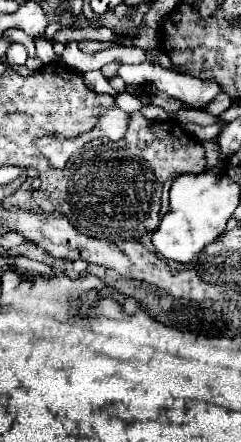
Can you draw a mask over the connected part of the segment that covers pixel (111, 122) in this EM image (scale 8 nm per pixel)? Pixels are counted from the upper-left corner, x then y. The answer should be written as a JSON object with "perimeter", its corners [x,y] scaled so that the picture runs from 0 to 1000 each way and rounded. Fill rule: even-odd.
{"perimeter":[[[485,240],[448,247],[407,267],[402,296],[382,292],[369,310],[378,310],[378,319],[390,317],[386,310],[423,312],[432,319],[490,319],[515,310],[535,271],[539,260]],[[411,296],[427,296],[427,301],[411,301]],[[411,305],[427,305],[427,310],[411,310]]]}

